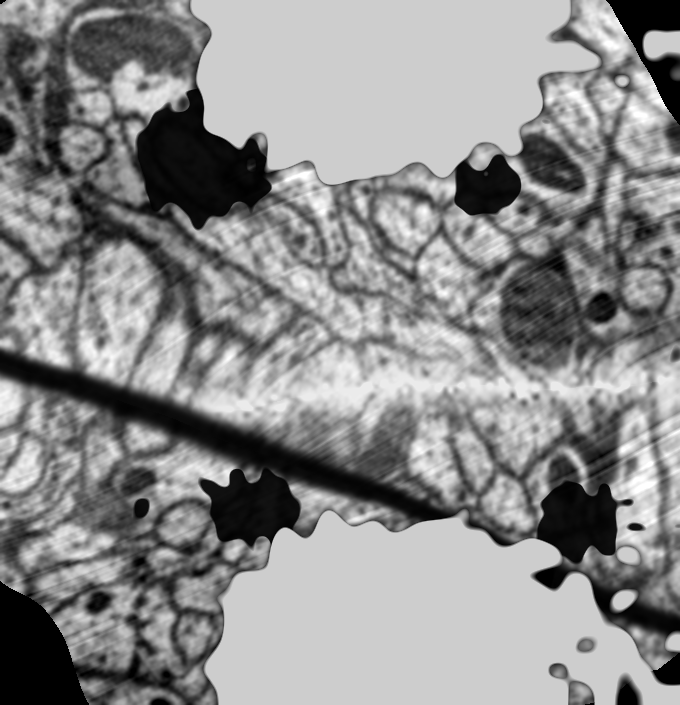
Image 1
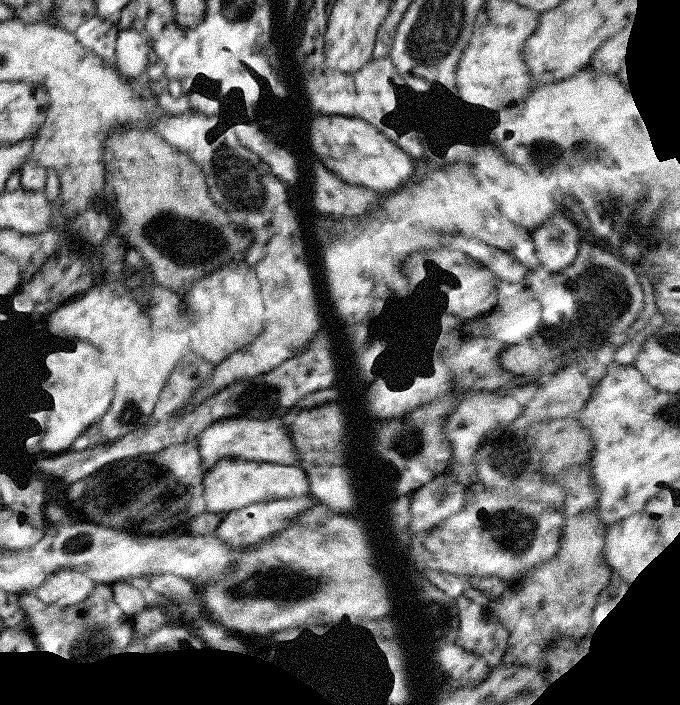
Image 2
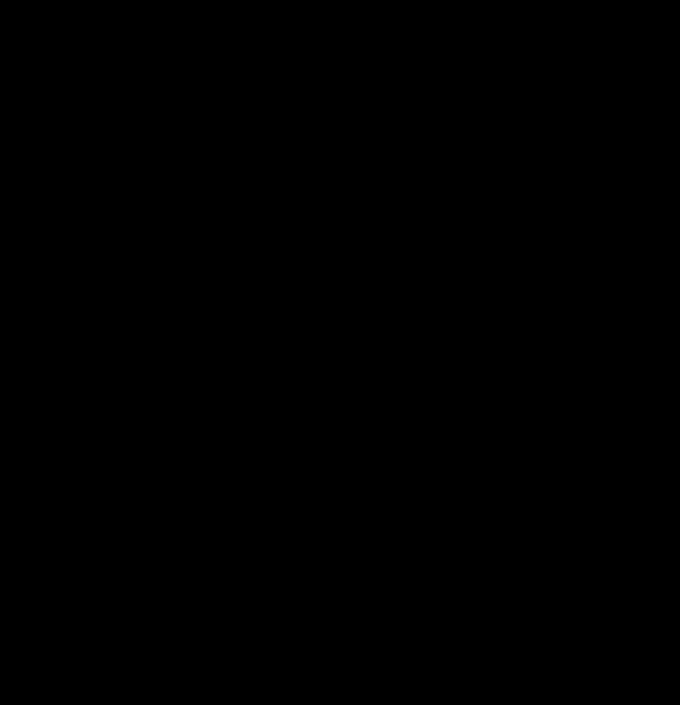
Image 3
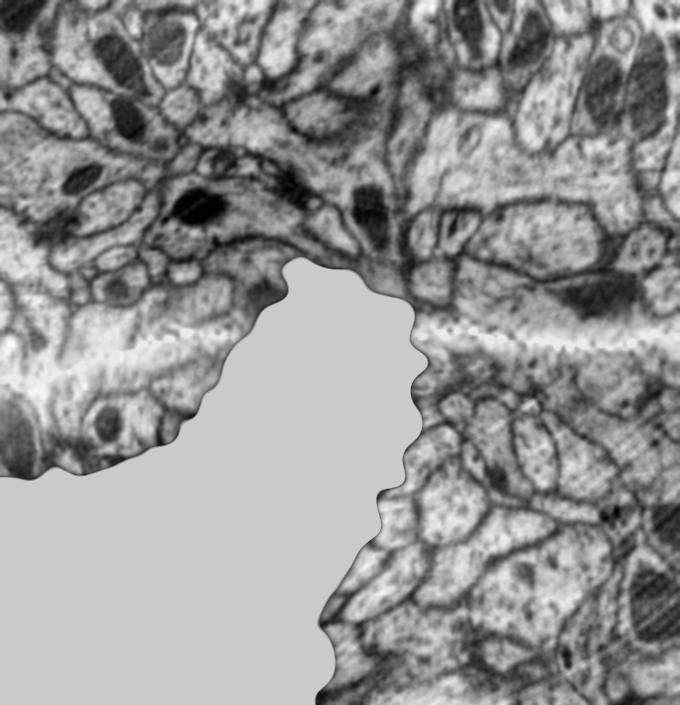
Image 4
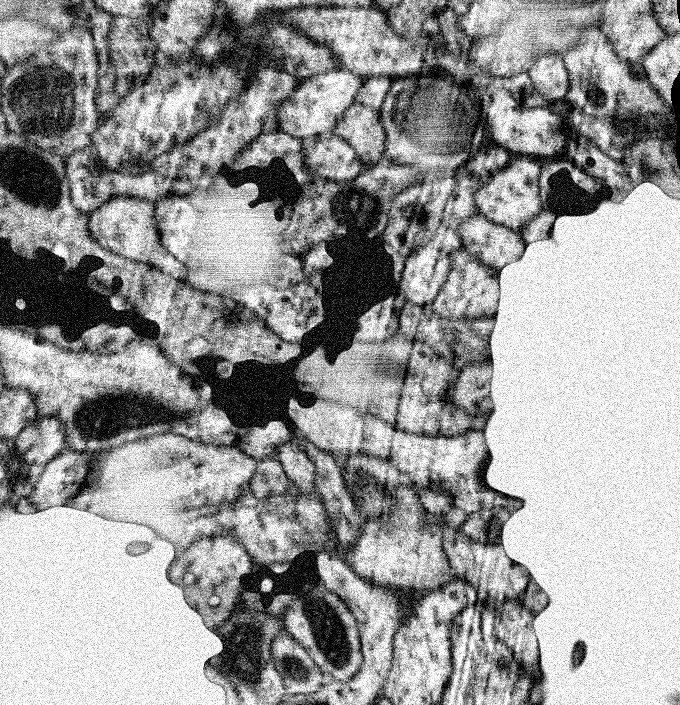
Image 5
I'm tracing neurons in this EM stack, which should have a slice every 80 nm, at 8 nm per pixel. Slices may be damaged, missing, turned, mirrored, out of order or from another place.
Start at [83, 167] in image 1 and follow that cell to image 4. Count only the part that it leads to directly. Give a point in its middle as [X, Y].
[665, 289]

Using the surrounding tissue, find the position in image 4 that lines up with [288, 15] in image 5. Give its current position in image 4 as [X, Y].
[419, 670]

